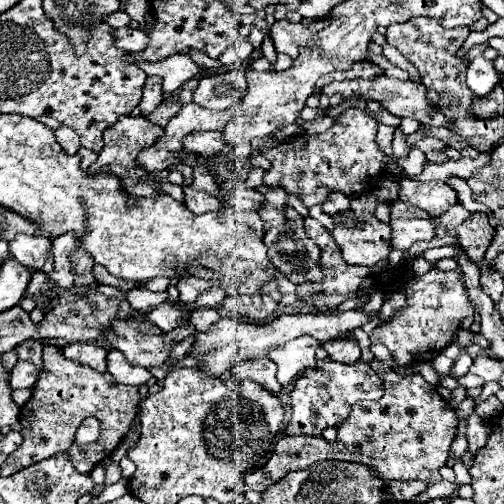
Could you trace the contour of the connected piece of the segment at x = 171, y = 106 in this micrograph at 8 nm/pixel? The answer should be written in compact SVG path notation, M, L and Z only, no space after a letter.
M164 100L164 102L162 102L154 112L150 112L146 118L148 118L148 120L152 120L154 124L158 124L158 126L162 126L162 128L164 128L164 126L168 124L168 120L180 112L180 108L182 108L182 106L180 106L178 102Z

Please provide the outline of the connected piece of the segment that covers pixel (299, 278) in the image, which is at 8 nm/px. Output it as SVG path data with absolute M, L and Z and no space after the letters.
M288 208L288 220L286 224L278 226L278 228L270 228L266 234L264 234L264 244L268 248L268 256L274 264L274 268L278 272L282 272L290 282L294 284L304 284L306 280L322 280L324 278L324 272L320 272L320 248L316 248L310 240L308 240L308 234L304 232L304 218L300 214L296 214L292 208Z

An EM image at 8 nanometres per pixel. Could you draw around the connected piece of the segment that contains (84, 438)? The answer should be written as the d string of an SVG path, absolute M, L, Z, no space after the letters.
M88 416L82 424L80 424L80 428L78 428L78 432L76 432L76 436L74 436L74 444L90 444L90 442L96 442L98 440L98 436L100 436L100 432L102 432L102 428L100 428L100 422L96 420L96 418L92 418L92 416Z

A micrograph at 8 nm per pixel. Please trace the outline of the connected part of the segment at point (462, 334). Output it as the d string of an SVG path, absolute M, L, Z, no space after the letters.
M458 329L456 343L457 345L460 345L459 347L461 349L465 349L472 343L480 344L482 348L488 348L490 345L490 342L488 342L480 333L474 333L465 329Z

